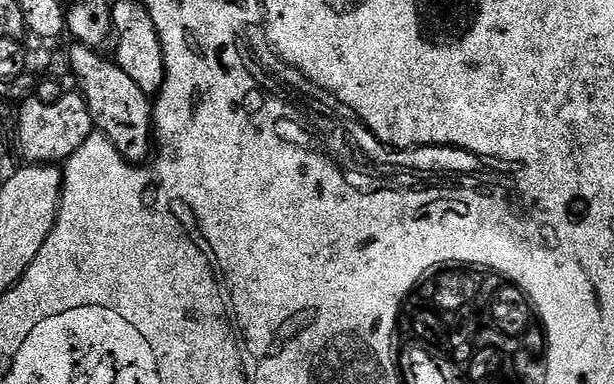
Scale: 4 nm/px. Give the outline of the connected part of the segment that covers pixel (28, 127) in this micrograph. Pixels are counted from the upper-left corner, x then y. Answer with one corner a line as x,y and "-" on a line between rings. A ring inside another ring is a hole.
77,90
67,91
56,102
45,104
37,98
27,98
17,105
18,108
18,152
23,156
27,165
49,164
61,165
88,138
95,135
94,119
88,110
88,104
84,102
81,92

